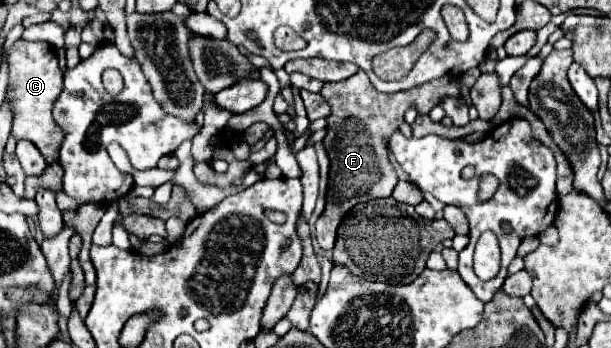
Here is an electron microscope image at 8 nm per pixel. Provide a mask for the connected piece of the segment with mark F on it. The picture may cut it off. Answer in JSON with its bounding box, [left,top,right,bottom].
[315,70,459,250]

